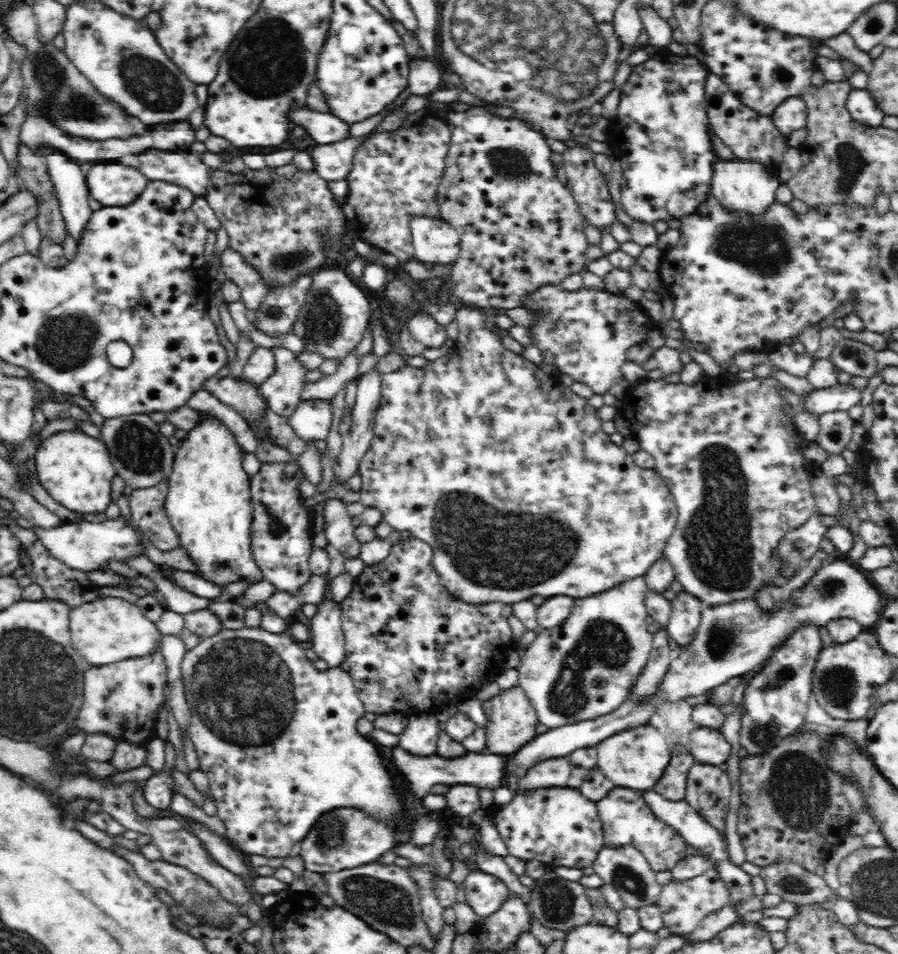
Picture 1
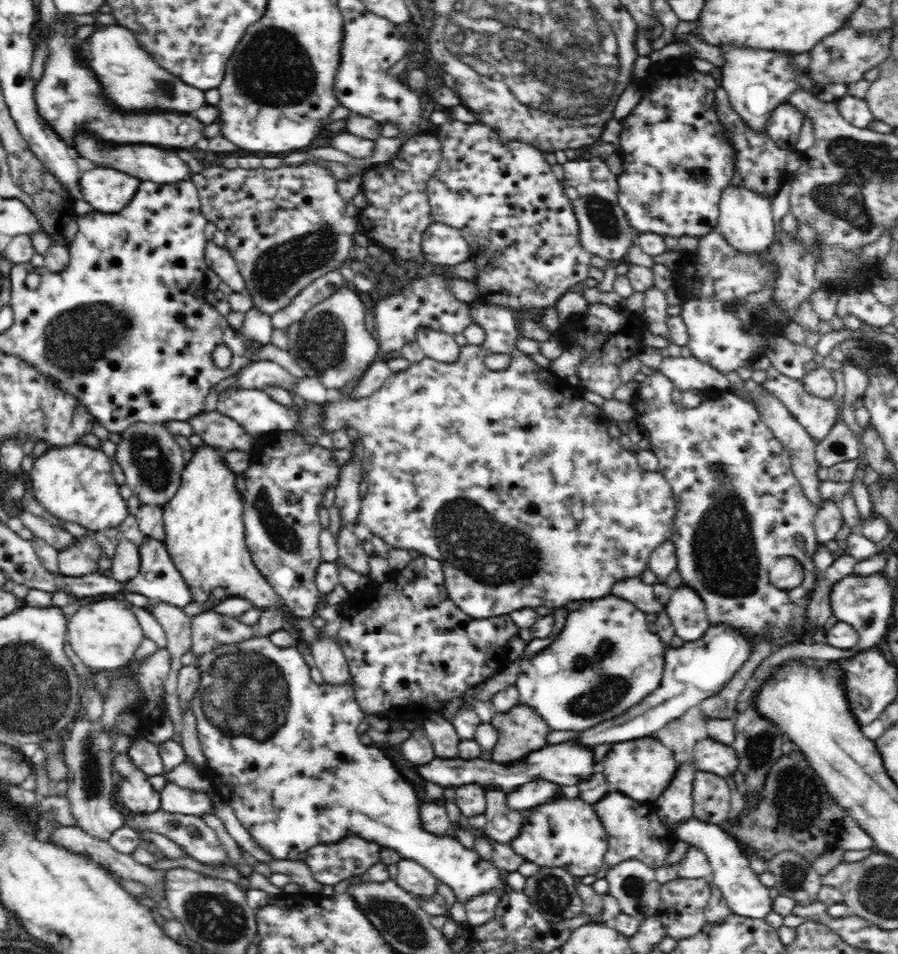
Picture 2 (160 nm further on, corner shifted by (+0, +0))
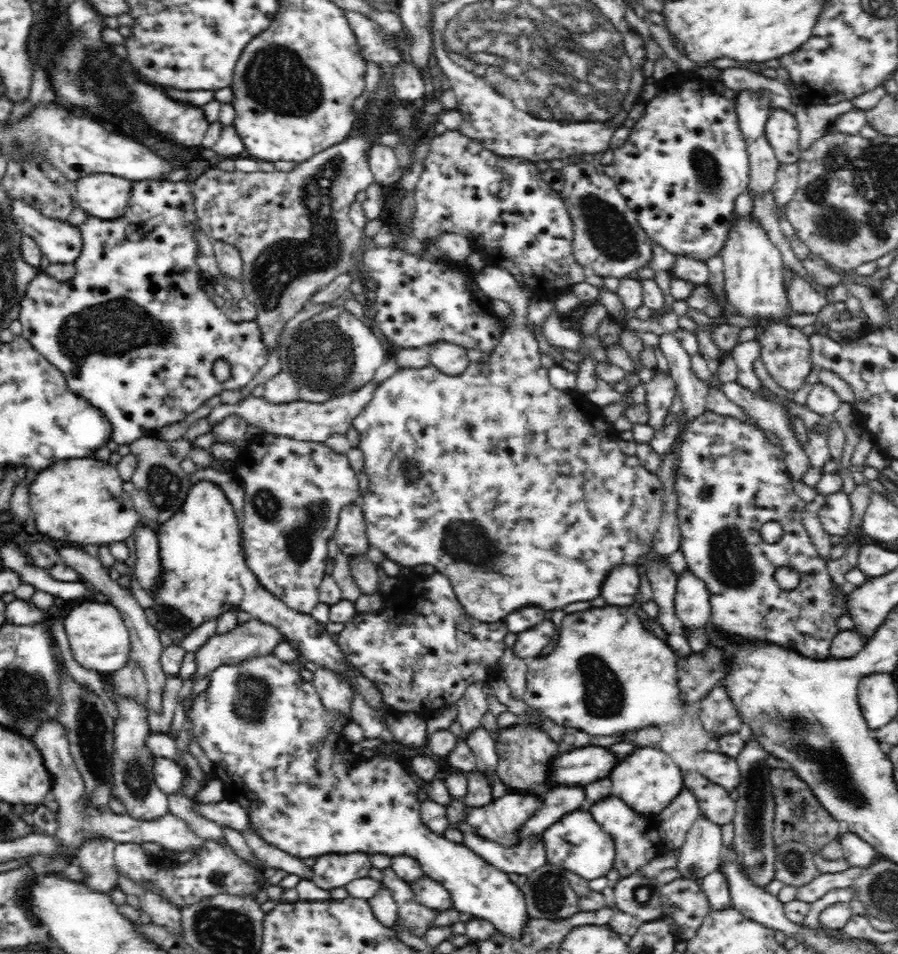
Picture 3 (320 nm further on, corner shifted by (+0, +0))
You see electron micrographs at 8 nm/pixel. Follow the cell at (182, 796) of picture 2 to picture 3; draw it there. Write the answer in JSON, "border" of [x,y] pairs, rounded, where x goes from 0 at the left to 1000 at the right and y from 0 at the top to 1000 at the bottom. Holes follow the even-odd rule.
{"border":[[[248,839],[225,845],[217,844],[217,847],[224,851],[225,855],[237,860],[244,866],[256,867],[261,872],[276,871],[288,875],[282,868],[276,849],[265,842]]]}

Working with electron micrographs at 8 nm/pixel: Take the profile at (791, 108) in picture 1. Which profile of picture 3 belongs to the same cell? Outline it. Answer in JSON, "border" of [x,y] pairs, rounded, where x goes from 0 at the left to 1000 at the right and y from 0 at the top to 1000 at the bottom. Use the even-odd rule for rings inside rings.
{"border":[[[876,114],[859,116],[852,131],[852,144],[860,152],[864,166],[870,173],[884,173],[891,168],[893,159],[889,151],[891,138],[885,122]]]}

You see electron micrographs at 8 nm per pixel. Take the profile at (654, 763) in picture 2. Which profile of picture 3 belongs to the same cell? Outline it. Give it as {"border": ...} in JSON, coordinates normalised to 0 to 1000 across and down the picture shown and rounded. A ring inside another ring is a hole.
{"border":[[[714,783],[699,792],[697,797],[693,797],[679,811],[682,823],[682,834],[690,836],[708,852],[717,855],[724,855],[729,861],[736,849],[739,849],[752,836],[753,833],[763,824],[759,818],[759,808],[748,795],[732,786],[731,783]]]}

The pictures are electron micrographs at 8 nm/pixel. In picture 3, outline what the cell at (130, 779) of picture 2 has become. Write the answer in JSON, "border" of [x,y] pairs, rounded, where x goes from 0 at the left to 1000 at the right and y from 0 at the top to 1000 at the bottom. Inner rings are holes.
{"border":[[[124,705],[115,706],[114,722],[122,732],[131,745],[131,752],[127,753],[127,791],[125,791],[125,826],[124,836],[134,839],[139,849],[147,857],[171,860],[189,852],[187,847],[187,833],[176,826],[173,813],[170,813],[170,791],[163,780],[163,775],[170,767],[165,759],[165,742],[163,738],[156,738],[148,730],[137,730],[128,725]]]}

